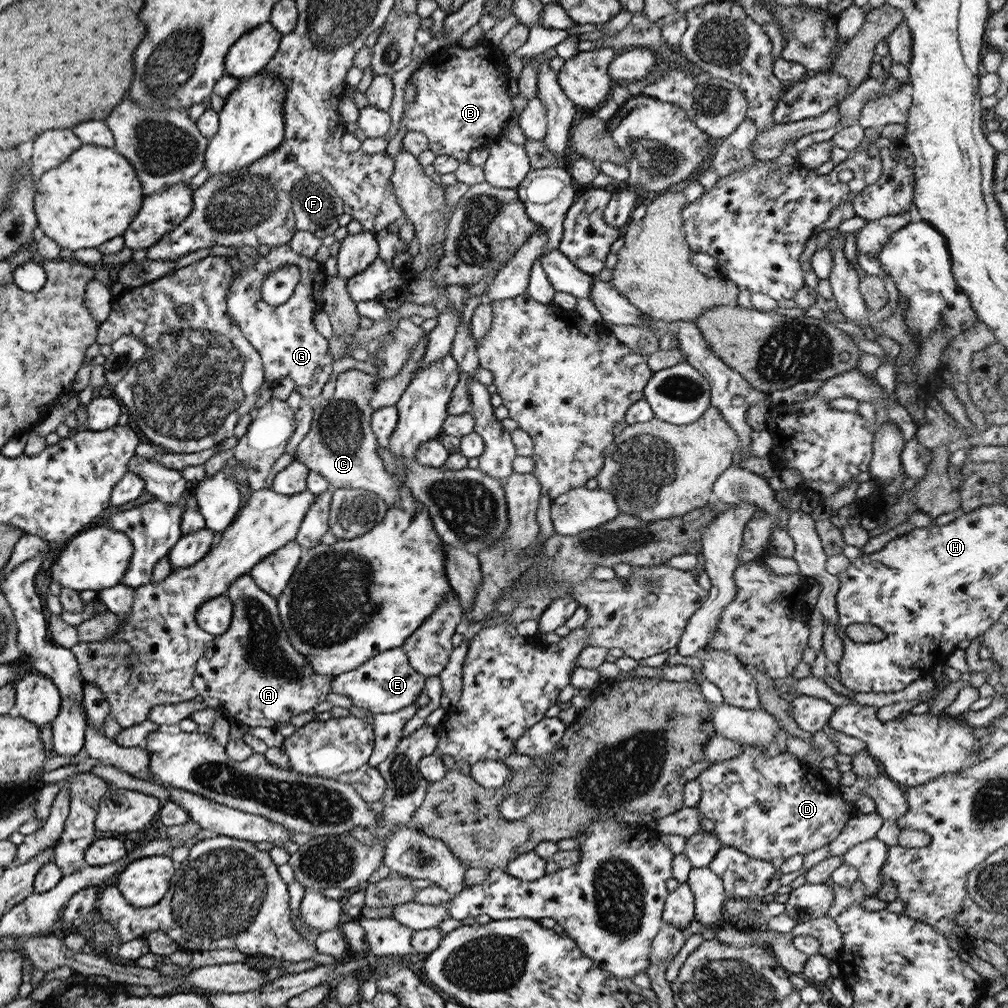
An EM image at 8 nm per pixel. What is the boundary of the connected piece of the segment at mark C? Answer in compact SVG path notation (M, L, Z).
M424 332L424 335L419 339L419 344L415 347L414 352L410 354L410 357L407 359L407 362L405 362L405 364L403 365L403 368L401 368L401 370L395 376L393 376L393 378L381 380L373 374L363 373L362 371L359 371L357 369L348 369L347 371L339 373L339 375L337 375L335 379L333 395L328 399L326 406L325 399L323 400L323 402L321 402L321 404L323 404L323 410L315 410L315 414L313 414L313 422L310 422L309 431L296 447L295 454L293 456L294 460L300 462L301 464L304 464L310 470L310 472L320 474L328 482L328 484L333 485L335 488L365 489L374 492L377 496L379 496L379 498L383 500L383 502L386 504L386 508L389 508L390 506L392 506L392 504L395 504L399 500L398 480L388 473L386 468L384 468L383 463L379 458L379 455L376 453L376 448L379 446L377 439L374 437L374 434L372 433L370 427L371 414L373 414L375 410L379 410L379 408L394 406L394 404L397 402L397 399L401 396L402 390L406 387L406 384L409 384L409 381L413 378L413 374L415 374L414 370L418 370L418 362L420 361L422 352L426 347L427 333L428 332Z

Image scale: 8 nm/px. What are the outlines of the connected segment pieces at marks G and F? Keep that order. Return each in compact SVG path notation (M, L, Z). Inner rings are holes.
M285 243L270 249L265 256L258 255L251 268L242 267L239 274L233 273L227 293L227 316L258 352L264 379L274 387L279 379L291 378L295 390L305 400L320 394L321 387L331 374L333 356L327 352L328 340L315 331L312 323L322 304L320 290L325 277L323 267L316 260L296 254ZM287 264L299 269L299 282L285 302L277 306L265 304L261 298L261 285L265 277Z
M311 173L290 188L296 230L307 230L322 239L338 227L343 201L319 174Z

